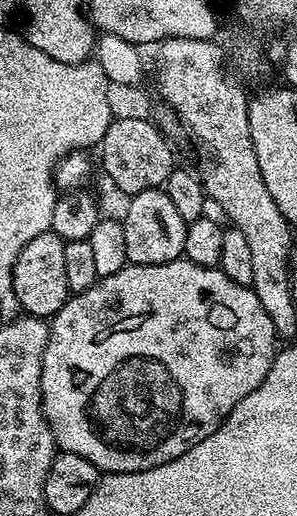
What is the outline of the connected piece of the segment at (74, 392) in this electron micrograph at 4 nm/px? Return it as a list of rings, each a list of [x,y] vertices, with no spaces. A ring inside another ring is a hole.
[[[183,258],[165,264],[128,264],[118,270],[118,274],[99,277],[96,284],[90,286],[90,290],[69,295],[62,310],[58,310],[56,315],[51,317],[40,379],[44,416],[52,428],[57,449],[79,454],[81,458],[86,458],[86,462],[94,462],[94,466],[99,468],[101,473],[150,470],[154,466],[162,466],[162,462],[170,462],[186,454],[190,446],[214,434],[214,430],[218,430],[230,410],[234,410],[234,406],[238,406],[238,402],[242,402],[242,398],[246,398],[250,390],[258,390],[258,386],[262,386],[262,378],[270,374],[270,366],[277,351],[278,337],[274,324],[270,322],[270,314],[262,310],[258,294],[251,286],[234,282],[234,278],[226,278],[219,266],[207,268]]]

